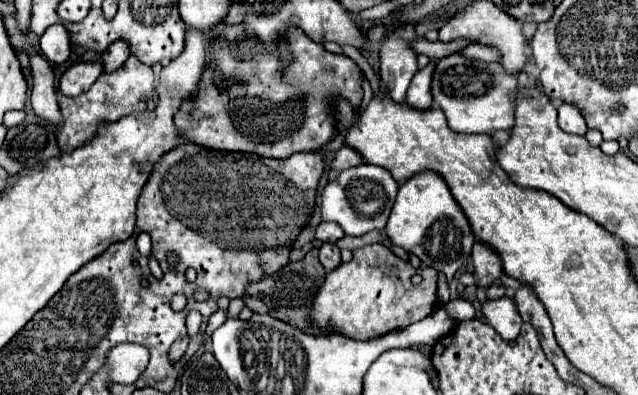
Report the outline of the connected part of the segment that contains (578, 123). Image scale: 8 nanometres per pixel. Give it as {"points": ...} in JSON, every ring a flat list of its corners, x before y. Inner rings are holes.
{"points":[[561,105,559,107,559,127,567,133,573,133,573,135,585,135,587,133,585,119,579,113,579,109,573,105]]}

